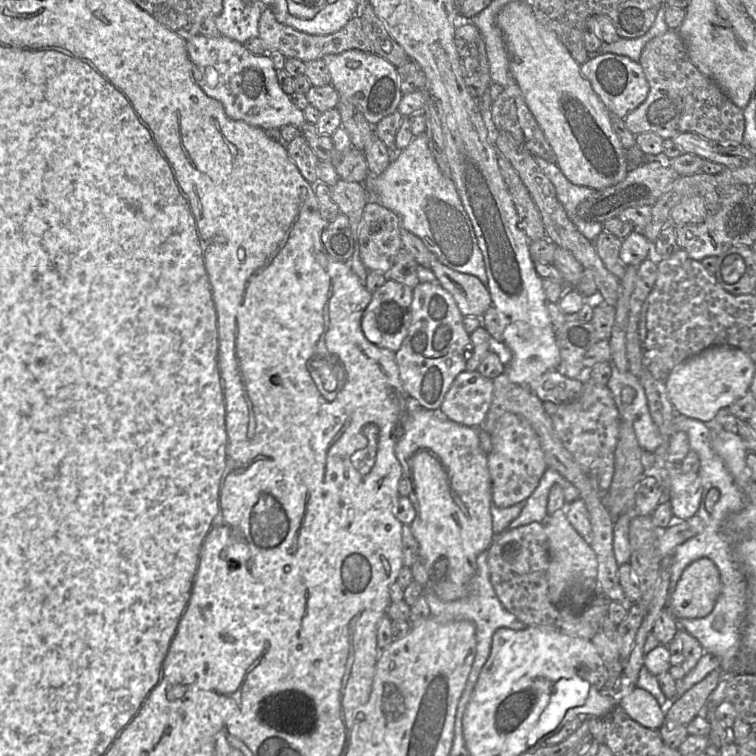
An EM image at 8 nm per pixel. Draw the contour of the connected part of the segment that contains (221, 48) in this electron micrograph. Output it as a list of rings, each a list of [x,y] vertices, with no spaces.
[[[202,34],[186,39],[186,51],[191,64],[193,80],[206,95],[221,103],[229,118],[264,130],[279,129],[286,124],[291,124],[300,129],[301,134],[301,128],[306,123],[304,112],[295,106],[281,89],[276,70],[267,54],[254,55],[243,44],[223,35],[207,37]]]

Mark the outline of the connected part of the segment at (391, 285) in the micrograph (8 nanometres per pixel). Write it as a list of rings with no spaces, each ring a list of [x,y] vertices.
[[[387,279],[381,287],[372,293],[371,301],[364,310],[361,327],[368,340],[393,352],[399,350],[411,324],[412,300],[412,288],[395,280]]]

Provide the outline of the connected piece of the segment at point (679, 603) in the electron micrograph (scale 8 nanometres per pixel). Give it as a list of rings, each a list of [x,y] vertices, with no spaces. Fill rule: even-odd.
[[[706,557],[692,560],[669,594],[667,606],[677,620],[708,615],[721,590],[719,571]]]

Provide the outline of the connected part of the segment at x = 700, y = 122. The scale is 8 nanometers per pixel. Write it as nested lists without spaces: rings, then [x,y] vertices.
[[[668,30],[651,39],[642,50],[640,65],[649,84],[649,93],[645,101],[624,118],[632,134],[652,132],[663,140],[671,140],[682,133],[696,133],[724,145],[743,143],[743,110],[691,62],[677,30]]]

